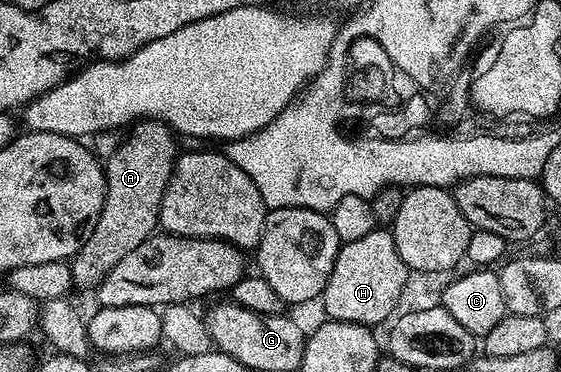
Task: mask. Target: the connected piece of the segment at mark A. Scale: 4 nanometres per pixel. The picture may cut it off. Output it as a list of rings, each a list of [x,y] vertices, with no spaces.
[[[157,117],[143,118],[131,127],[134,128],[130,136],[123,138],[112,157],[105,160],[106,196],[102,212],[92,233],[83,239],[82,248],[69,262],[73,286],[78,291],[97,289],[123,257],[128,257],[136,245],[144,245],[159,230],[160,205],[180,154],[180,143],[175,132]]]

